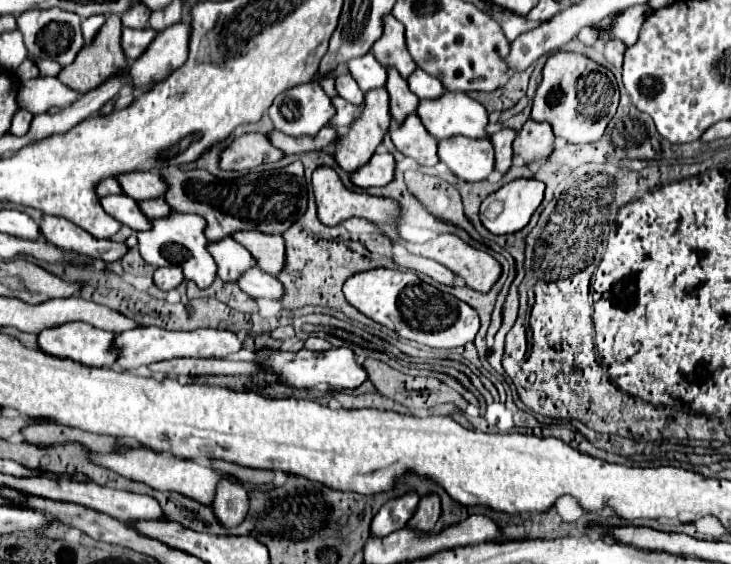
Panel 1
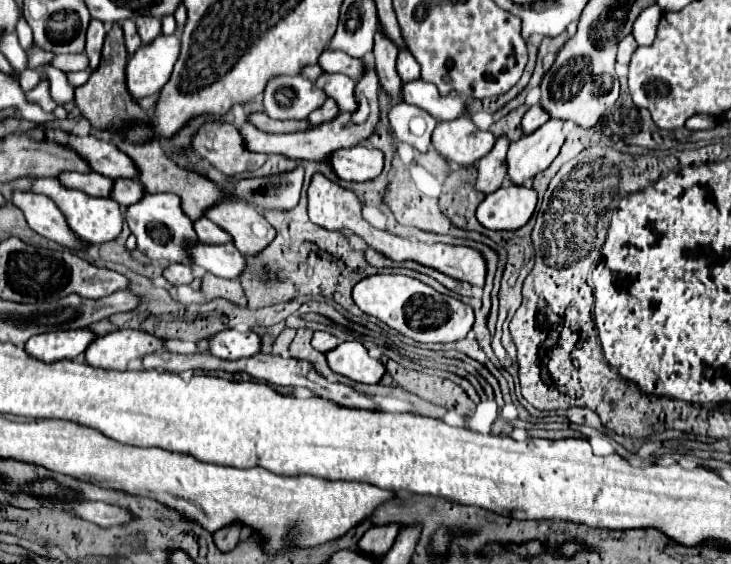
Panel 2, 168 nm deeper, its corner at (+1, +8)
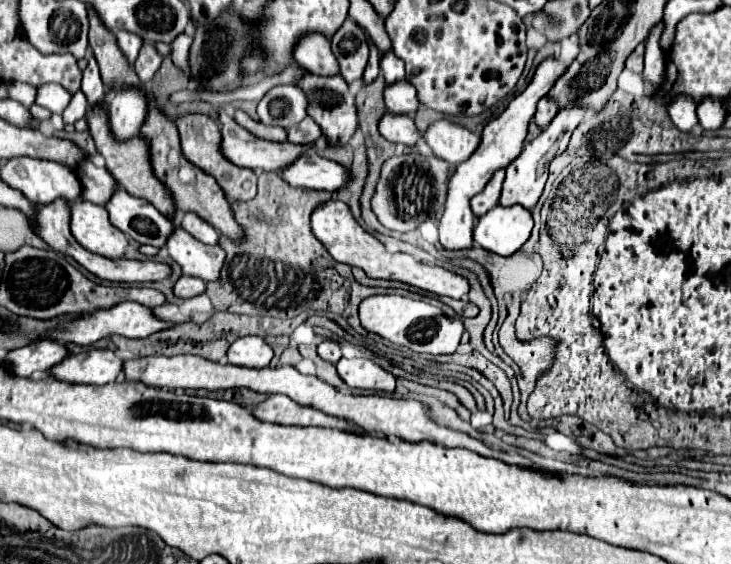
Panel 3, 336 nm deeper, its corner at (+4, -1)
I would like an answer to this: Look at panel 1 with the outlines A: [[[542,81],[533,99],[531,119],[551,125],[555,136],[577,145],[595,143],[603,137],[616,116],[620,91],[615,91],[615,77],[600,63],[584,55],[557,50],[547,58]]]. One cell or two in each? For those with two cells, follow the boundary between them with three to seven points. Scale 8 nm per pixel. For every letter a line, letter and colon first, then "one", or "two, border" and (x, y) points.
A: one

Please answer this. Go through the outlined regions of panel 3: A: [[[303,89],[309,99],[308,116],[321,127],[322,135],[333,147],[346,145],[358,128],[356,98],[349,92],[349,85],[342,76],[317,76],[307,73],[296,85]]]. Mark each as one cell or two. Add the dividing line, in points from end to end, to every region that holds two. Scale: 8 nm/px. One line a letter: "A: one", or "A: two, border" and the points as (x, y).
A: one

